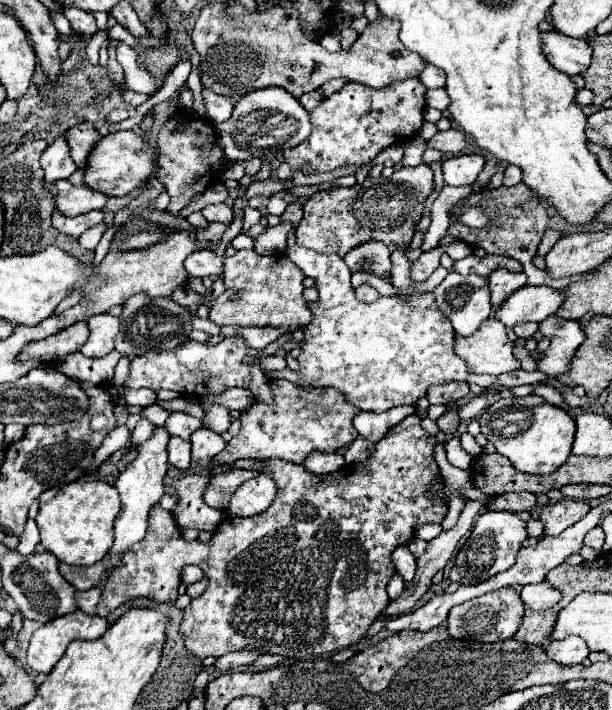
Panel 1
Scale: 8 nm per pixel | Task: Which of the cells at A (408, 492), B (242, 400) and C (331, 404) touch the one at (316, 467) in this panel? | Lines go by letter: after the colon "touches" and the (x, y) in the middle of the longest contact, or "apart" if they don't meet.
A: touches (321, 474)
B: apart
C: touches (317, 451)

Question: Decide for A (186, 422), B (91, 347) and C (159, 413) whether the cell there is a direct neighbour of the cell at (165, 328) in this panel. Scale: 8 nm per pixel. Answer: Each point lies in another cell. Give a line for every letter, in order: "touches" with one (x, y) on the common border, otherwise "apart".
A: apart
B: touches (117, 332)
C: apart

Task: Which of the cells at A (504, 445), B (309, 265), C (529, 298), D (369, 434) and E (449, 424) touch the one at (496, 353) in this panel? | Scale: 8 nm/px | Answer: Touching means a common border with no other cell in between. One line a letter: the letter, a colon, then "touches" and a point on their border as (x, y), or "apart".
A: apart
B: touches (466, 364)
C: touches (499, 322)
D: apart
E: apart

